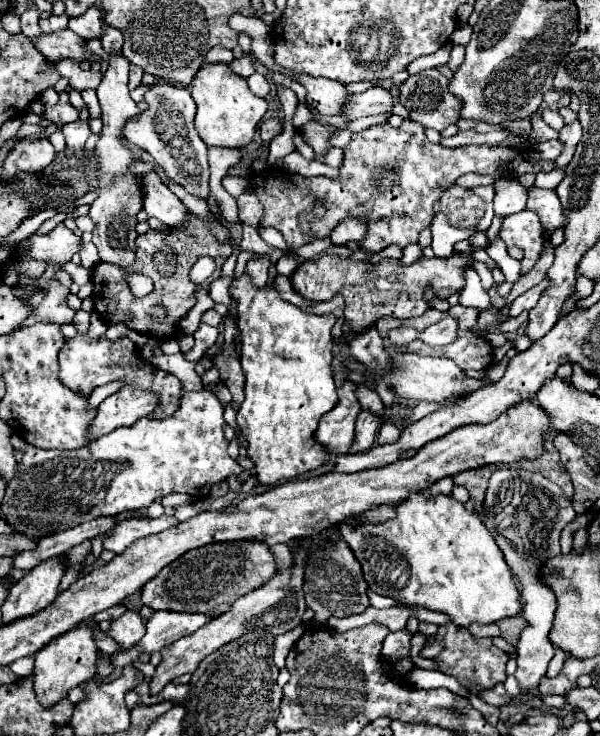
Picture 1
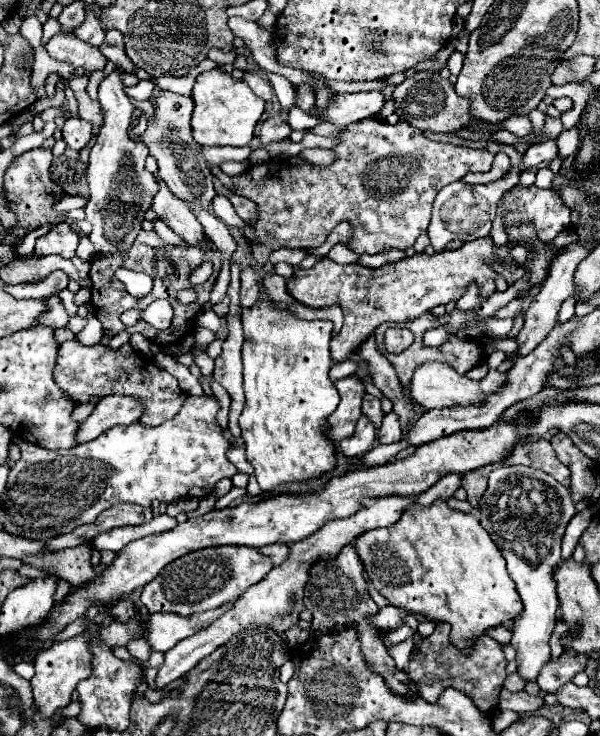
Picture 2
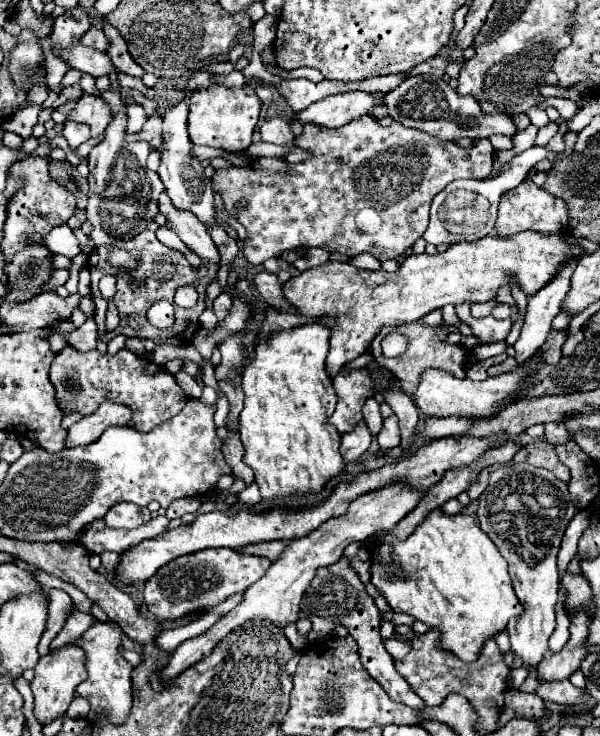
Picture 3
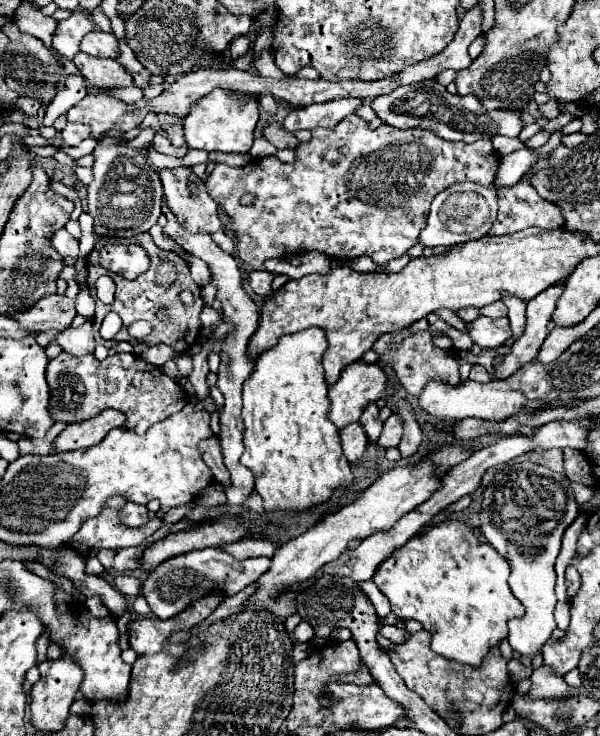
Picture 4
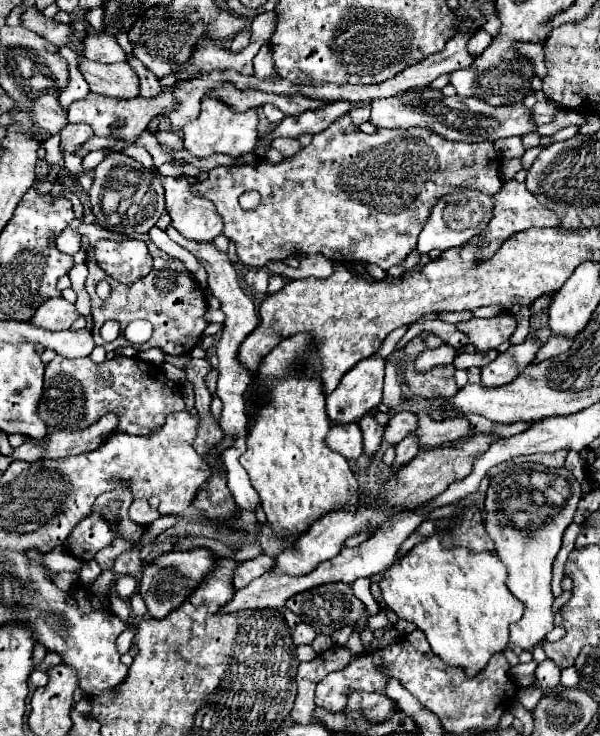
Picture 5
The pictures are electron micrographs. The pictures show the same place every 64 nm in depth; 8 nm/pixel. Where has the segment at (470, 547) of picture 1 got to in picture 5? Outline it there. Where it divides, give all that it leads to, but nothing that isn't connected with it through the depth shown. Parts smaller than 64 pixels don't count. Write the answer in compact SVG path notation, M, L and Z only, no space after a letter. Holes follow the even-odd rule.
M436 530L432 536L416 544L408 554L390 564L382 574L380 590L390 610L402 620L414 622L424 630L432 652L446 664L466 668L466 674L478 674L492 654L502 652L508 646L508 626L522 618L524 606L506 588L506 566L494 552L472 552L470 548L444 548L442 540L446 530Z

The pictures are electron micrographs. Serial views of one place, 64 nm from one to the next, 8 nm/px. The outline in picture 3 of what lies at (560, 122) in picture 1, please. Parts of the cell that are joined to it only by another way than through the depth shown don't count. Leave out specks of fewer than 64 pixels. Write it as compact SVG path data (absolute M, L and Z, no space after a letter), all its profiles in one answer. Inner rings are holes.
M550 122L550 124L542 126L542 128L538 130L536 144L538 144L538 146L546 146L546 144L556 136L556 132L558 132L558 124L556 124L556 122Z

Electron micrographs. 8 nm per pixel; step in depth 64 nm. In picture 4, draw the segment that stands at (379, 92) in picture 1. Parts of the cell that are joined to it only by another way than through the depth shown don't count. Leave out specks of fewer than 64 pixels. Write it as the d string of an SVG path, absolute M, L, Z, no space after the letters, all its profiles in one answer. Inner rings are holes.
M334 98L330 102L312 104L306 108L292 110L282 126L290 132L296 130L312 130L312 128L334 128L338 122L342 122L348 114L356 114L356 110L364 104L364 98Z

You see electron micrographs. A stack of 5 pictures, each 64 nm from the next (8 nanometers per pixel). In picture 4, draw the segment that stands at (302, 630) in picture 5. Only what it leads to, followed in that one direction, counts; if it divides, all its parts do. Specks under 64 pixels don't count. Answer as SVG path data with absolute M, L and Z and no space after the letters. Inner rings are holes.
M302 620L302 622L296 626L294 636L296 636L300 642L308 642L308 640L314 636L314 630L312 630L312 626L310 626L308 622L304 622L304 620Z

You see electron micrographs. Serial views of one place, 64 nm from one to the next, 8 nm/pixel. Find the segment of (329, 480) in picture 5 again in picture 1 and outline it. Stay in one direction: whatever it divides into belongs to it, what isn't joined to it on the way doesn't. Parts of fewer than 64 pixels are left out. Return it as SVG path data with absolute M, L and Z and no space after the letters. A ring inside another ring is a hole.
M270 266L270 278L264 288L258 288L252 282L250 274L242 274L240 278L232 278L230 294L236 300L238 310L238 328L242 342L242 370L246 374L244 386L244 402L238 408L236 420L240 424L242 434L248 442L248 456L256 464L256 474L260 484L274 486L276 482L294 478L306 470L314 470L316 466L328 460L328 452L314 442L314 430L322 414L332 410L338 402L334 376L330 370L330 362L334 358L334 338L330 334L334 326L334 314L312 314L304 312L298 306L280 298L274 288L274 280L278 276L276 266Z

